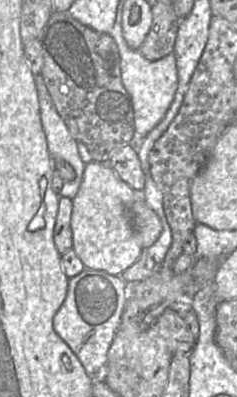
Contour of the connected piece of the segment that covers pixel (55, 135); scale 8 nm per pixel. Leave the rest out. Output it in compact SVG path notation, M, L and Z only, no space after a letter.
M35 75L35 85L38 93L41 124L46 136L48 151L52 159L63 159L75 171L75 178L72 181L64 182L59 195L73 199L78 193L86 164L79 155L77 141L57 112L41 75Z

